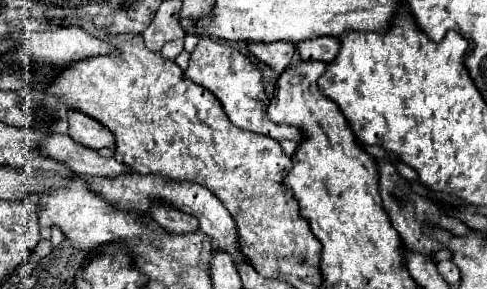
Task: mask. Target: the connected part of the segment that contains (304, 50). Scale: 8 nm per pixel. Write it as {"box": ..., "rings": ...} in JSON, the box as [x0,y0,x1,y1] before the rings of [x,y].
{"box":[297,37,339,63],"rings":[[[315,37],[309,41],[299,41],[297,51],[299,51],[301,59],[305,59],[305,61],[317,59],[317,61],[329,63],[339,51],[339,41],[335,37]]]}

